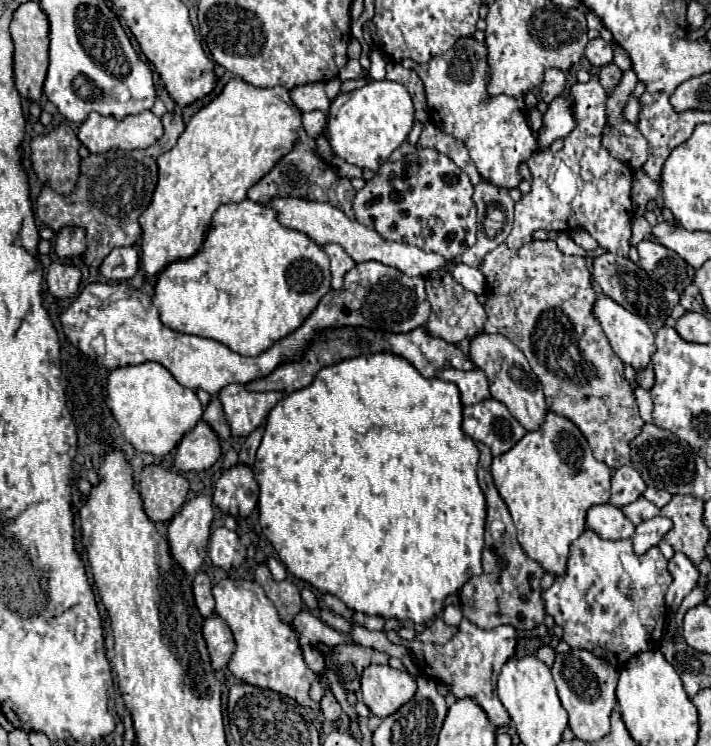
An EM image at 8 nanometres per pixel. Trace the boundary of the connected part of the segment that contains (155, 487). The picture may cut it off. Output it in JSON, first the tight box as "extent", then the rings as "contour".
{"extent":[138,464,190,522],"contour":[[[150,464],[140,472],[138,490],[146,516],[152,522],[168,522],[186,502],[190,484],[180,474],[172,474],[158,464]]]}

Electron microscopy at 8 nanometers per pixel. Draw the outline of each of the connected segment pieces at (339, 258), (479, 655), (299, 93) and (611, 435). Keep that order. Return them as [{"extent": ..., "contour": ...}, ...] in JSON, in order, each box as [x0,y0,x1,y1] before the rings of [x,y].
[{"extent":[322,244,356,290],"contour":[[[328,244],[328,246],[324,246],[322,250],[324,250],[324,252],[328,254],[328,258],[330,258],[332,288],[334,288],[334,290],[340,290],[342,280],[344,280],[344,274],[346,274],[352,266],[356,266],[356,262],[352,262],[352,258],[350,258],[340,246],[336,246],[336,244]]]},{"extent":[406,620,516,726],"contour":[[[468,620],[460,622],[460,632],[448,644],[424,644],[418,640],[408,640],[406,648],[412,652],[418,670],[430,678],[438,678],[440,682],[450,684],[456,698],[472,698],[476,700],[494,726],[506,726],[510,716],[502,702],[498,700],[494,686],[500,672],[500,666],[514,654],[516,648],[516,630],[512,626],[496,626],[492,630],[482,630]]]},{"extent":[290,82,330,114],"contour":[[[310,82],[310,84],[298,86],[298,88],[290,90],[290,96],[302,112],[320,110],[326,114],[330,108],[330,100],[324,92],[324,82]]]},{"extent":[480,240,644,470],"contour":[[[532,240],[520,250],[510,250],[506,244],[496,246],[480,262],[480,272],[486,276],[484,308],[488,312],[488,322],[484,324],[484,332],[504,334],[524,352],[530,368],[544,388],[548,410],[564,414],[566,418],[572,418],[576,426],[580,426],[594,452],[594,458],[600,458],[612,470],[628,464],[628,442],[640,432],[644,420],[638,414],[634,392],[624,378],[622,360],[612,354],[608,338],[604,338],[604,330],[600,330],[600,322],[592,318],[592,302],[596,300],[596,292],[592,290],[586,260],[582,256],[562,254],[554,240]]]}]

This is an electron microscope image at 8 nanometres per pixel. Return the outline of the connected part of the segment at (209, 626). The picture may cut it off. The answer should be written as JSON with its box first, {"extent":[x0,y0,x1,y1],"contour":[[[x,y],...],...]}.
{"extent":[202,616,234,670],"contour":[[[210,616],[206,618],[204,626],[202,626],[202,636],[204,636],[204,642],[208,646],[208,652],[210,652],[210,662],[212,662],[212,668],[214,670],[220,670],[228,664],[230,656],[234,654],[234,636],[228,628],[228,624],[220,618],[220,616]]]}

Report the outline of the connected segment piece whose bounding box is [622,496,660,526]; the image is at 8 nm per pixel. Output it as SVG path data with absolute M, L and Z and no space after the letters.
M640 496L640 498L634 500L632 504L622 506L622 512L626 514L626 518L630 518L632 524L638 526L640 522L644 522L644 520L648 520L648 518L654 518L660 510L658 510L656 506L652 506L652 502L648 502L644 496Z

